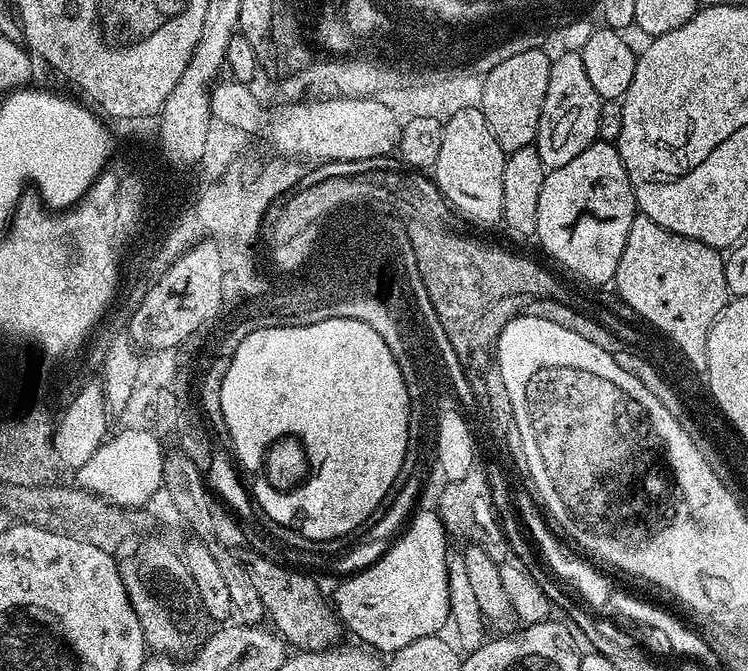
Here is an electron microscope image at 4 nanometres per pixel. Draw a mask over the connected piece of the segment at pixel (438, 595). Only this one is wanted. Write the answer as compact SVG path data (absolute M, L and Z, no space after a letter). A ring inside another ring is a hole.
M433 509L413 511L406 527L387 545L383 556L367 568L343 577L345 580L336 588L334 612L361 645L377 653L391 654L418 638L433 635L439 629L436 627L448 620L450 559L445 539L444 524Z

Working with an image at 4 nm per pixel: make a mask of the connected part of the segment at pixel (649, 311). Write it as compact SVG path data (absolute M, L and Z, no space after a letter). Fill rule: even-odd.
M633 215L632 224L624 238L624 249L616 260L614 285L616 292L629 304L632 312L644 312L644 318L653 320L654 326L664 328L671 336L685 342L703 342L716 315L723 310L730 297L726 290L726 278L722 275L723 255L694 238L686 238L682 234L674 234L662 226L658 226L649 216Z

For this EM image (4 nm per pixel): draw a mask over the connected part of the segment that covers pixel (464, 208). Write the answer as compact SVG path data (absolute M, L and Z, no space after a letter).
M479 107L449 111L443 121L440 137L437 139L436 160L430 165L430 176L436 183L436 188L441 197L453 209L460 211L472 224L497 224L501 223L500 206L500 174L504 165L505 152L494 142L494 134L490 134L490 126L486 126L486 118L480 113Z

